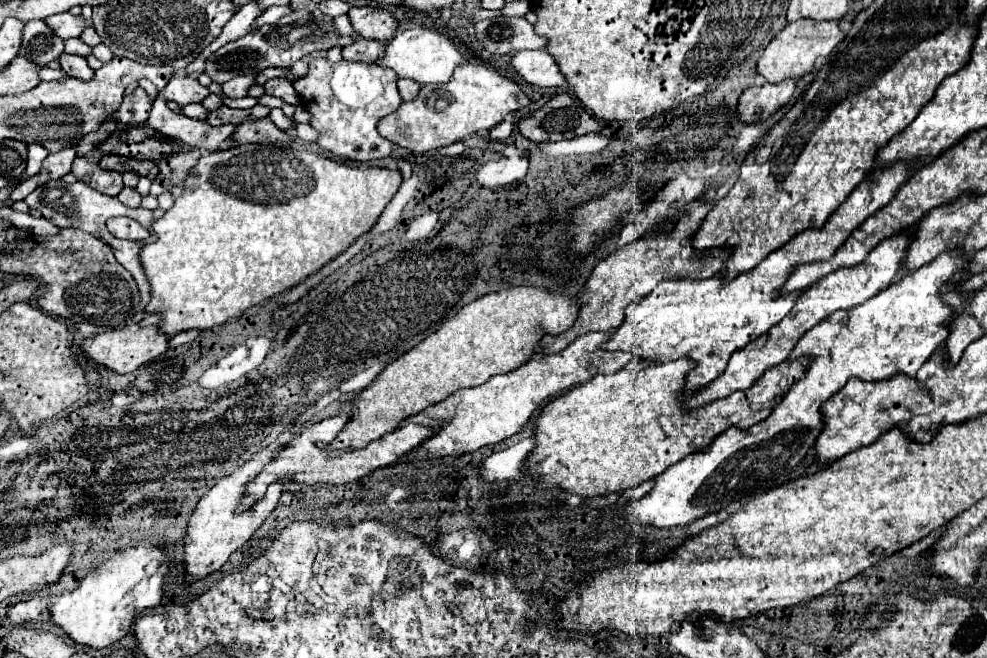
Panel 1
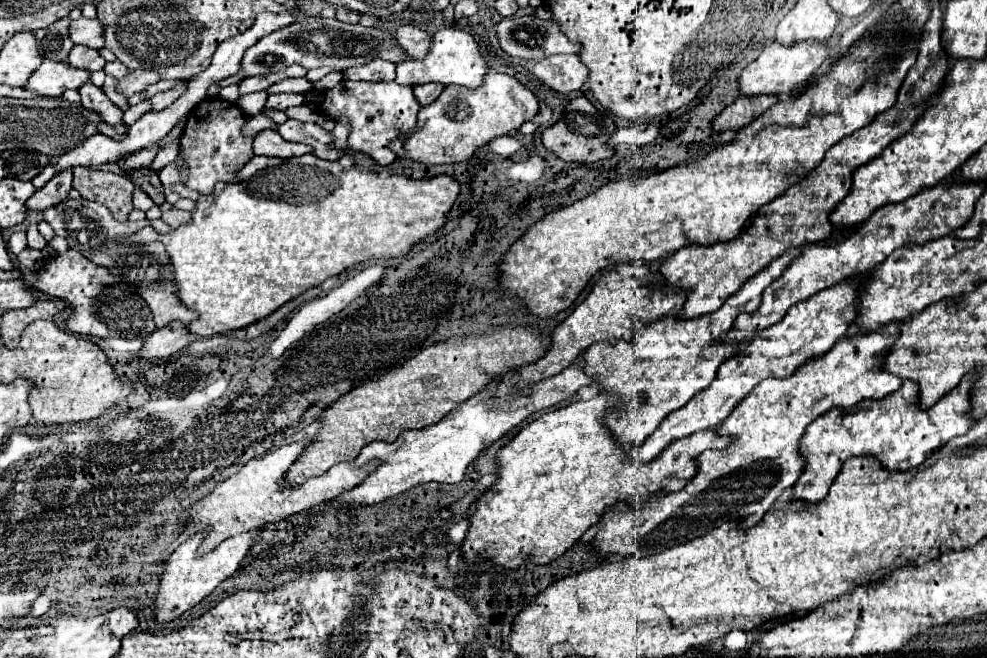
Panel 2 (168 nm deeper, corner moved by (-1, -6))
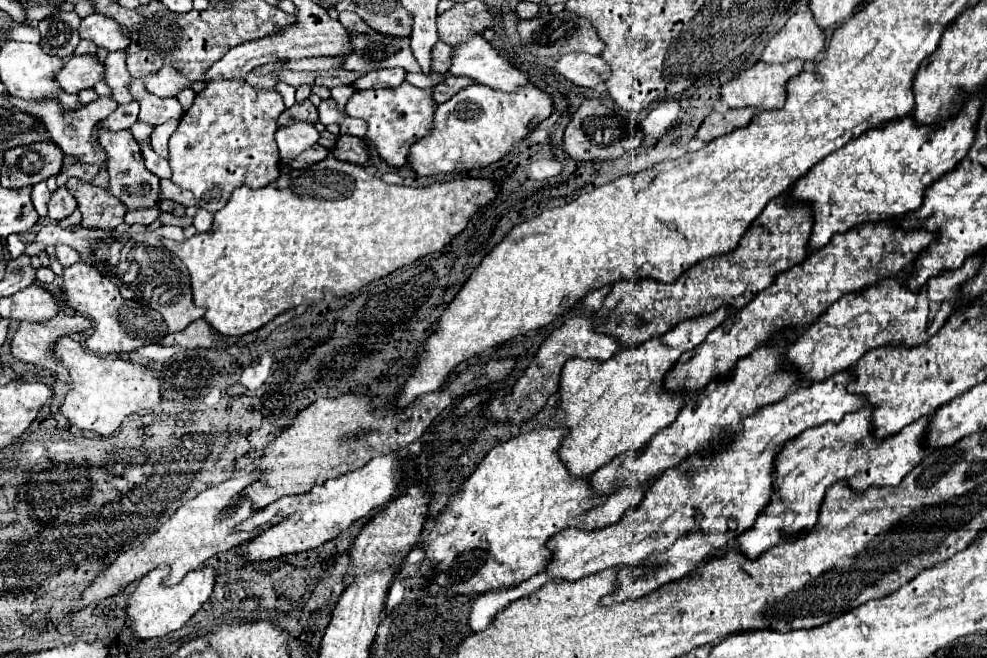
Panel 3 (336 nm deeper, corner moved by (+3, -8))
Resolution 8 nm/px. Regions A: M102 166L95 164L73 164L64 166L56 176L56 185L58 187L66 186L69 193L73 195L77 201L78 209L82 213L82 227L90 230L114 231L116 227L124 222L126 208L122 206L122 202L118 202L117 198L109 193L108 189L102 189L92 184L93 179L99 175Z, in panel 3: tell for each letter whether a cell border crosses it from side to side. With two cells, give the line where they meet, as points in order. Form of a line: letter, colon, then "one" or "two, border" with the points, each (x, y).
A: two, border (91, 183), (72, 177), (66, 185)

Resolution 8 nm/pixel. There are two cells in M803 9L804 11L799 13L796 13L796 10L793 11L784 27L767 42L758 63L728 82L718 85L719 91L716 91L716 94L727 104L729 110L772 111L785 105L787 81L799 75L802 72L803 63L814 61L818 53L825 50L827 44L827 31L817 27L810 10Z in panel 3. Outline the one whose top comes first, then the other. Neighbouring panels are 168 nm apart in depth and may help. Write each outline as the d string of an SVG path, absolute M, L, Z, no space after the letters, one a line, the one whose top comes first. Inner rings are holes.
M803 9L804 11L799 11L799 13L796 13L796 10L793 11L790 19L785 22L784 27L767 42L760 58L762 63L780 64L792 62L794 59L798 59L800 62L814 61L818 53L825 50L828 37L827 31L817 27L810 10Z
M798 59L780 64L762 63L759 60L758 63L752 65L750 69L742 71L737 77L718 85L719 91L716 91L716 94L727 104L729 110L754 109L760 112L782 108L785 105L787 81L802 72L803 63Z

